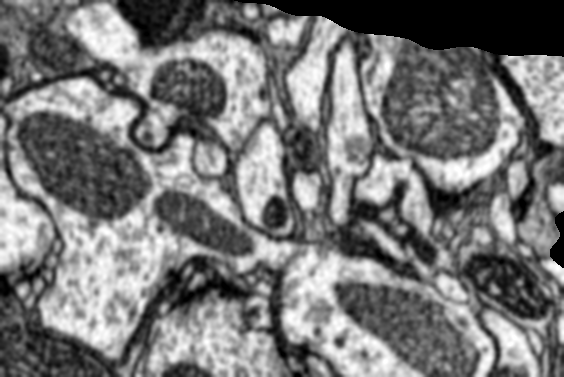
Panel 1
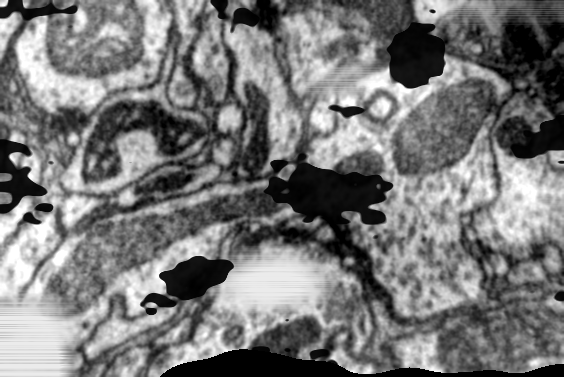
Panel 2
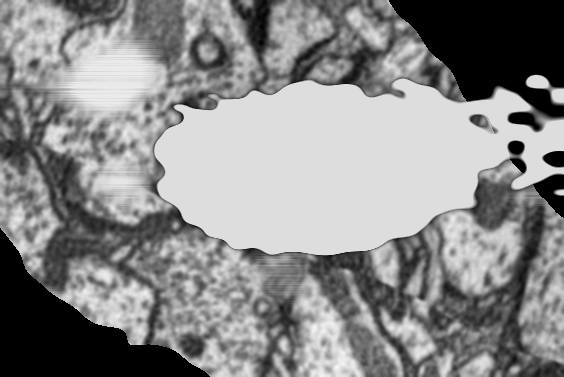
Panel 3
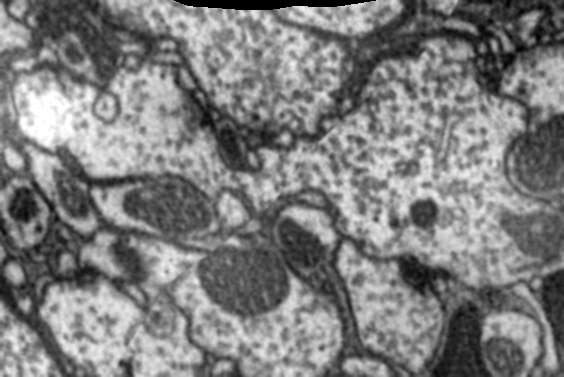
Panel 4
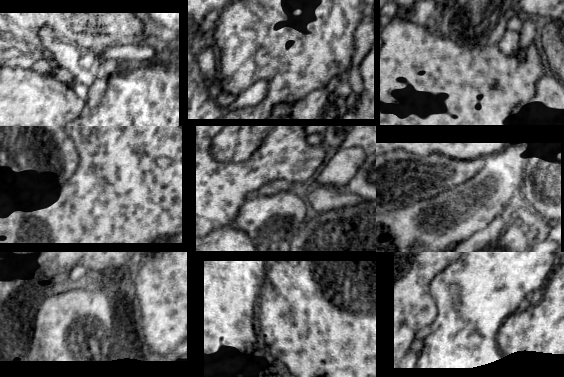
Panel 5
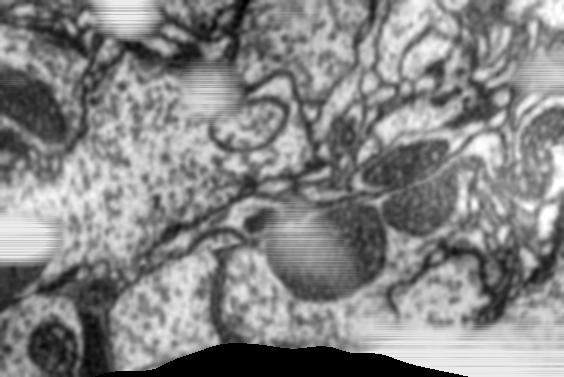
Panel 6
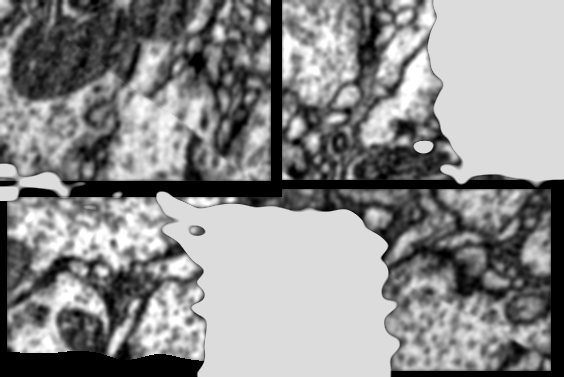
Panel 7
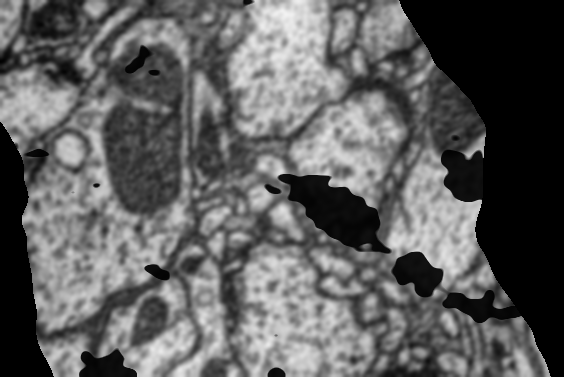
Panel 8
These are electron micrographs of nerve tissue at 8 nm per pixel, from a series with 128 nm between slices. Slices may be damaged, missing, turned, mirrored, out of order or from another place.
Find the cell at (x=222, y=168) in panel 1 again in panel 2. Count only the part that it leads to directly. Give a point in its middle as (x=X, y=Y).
(x=322, y=116)

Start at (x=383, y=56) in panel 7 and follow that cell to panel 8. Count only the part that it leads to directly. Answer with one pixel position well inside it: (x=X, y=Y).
(x=344, y=21)

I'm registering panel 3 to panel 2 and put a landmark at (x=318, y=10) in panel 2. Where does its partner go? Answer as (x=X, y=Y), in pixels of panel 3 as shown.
(x=338, y=42)

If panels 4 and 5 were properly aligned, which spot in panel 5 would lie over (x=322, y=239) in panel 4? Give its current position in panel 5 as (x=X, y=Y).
(x=267, y=218)

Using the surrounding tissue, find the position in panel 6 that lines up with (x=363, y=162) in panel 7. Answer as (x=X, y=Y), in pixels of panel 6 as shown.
(x=360, y=169)

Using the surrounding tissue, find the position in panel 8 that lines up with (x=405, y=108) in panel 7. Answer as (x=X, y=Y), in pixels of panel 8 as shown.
(x=264, y=84)

